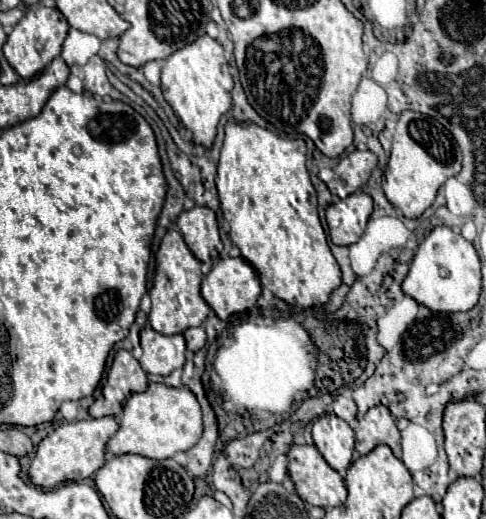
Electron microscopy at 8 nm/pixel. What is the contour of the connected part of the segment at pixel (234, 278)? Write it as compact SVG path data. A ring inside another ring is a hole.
M241 256L239 258L223 258L203 278L201 296L205 298L205 302L215 310L215 314L221 320L227 320L231 314L249 310L257 304L257 298L261 296L261 282L259 282L255 268L245 258L241 258Z

